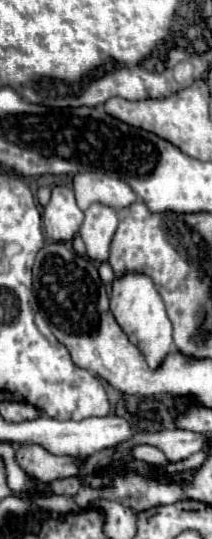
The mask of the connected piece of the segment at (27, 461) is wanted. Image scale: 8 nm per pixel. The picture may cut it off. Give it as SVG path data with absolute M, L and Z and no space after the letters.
M20 445L16 451L16 463L30 477L42 483L52 483L56 479L78 475L78 467L82 461L78 459L78 463L74 463L74 459L62 459L50 455L44 447L38 445Z

